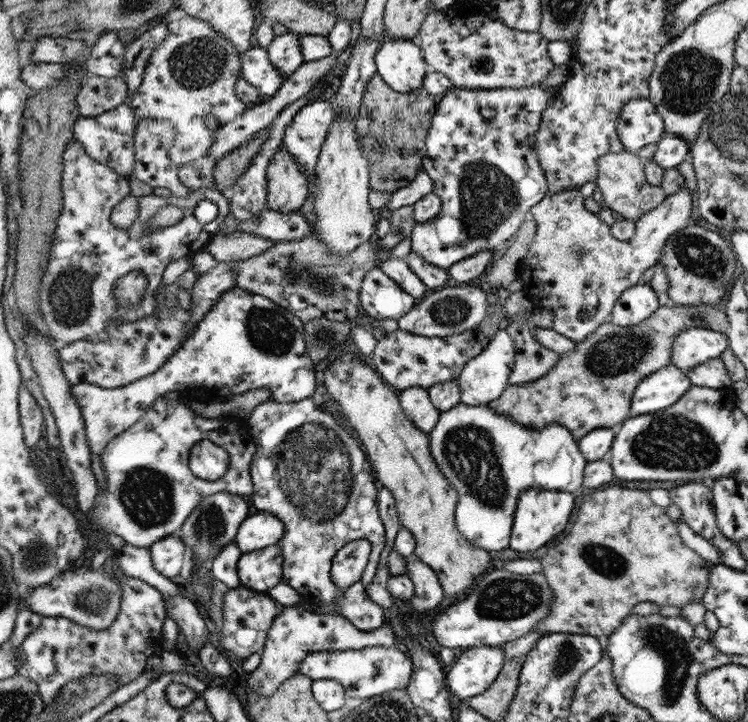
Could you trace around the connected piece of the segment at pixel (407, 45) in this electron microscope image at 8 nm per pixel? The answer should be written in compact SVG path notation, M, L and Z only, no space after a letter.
M384 39L375 56L377 73L399 93L413 93L423 86L429 71L417 41Z

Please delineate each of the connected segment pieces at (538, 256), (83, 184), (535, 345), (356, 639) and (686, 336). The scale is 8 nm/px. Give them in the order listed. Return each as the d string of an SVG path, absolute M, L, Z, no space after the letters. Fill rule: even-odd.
M684 186L676 195L667 196L656 209L644 214L637 222L635 236L626 242L613 237L607 225L597 214L589 212L579 192L580 187L565 188L562 193L545 196L533 206L530 214L535 219L537 230L532 239L527 257L519 265L521 292L535 307L546 308L554 314L551 330L554 333L580 342L592 335L600 324L610 317L618 297L631 286L637 285L644 271L655 268L666 247L666 238L692 224L692 197Z
M74 138L70 139L63 152L65 162L61 173L63 208L56 220L56 231L49 249L49 262L40 279L38 308L42 320L48 327L48 334L60 345L70 344L107 330L113 319L126 323L137 322L149 317L156 310L156 290L161 285L162 273L166 267L183 257L190 257L204 251L229 215L229 200L212 188L202 187L188 196L142 196L137 198L138 216L131 226L117 228L111 222L113 209L122 200L131 196L126 175L118 174L113 167L103 165L94 159ZM200 200L212 200L218 204L216 220L201 224L194 217L194 208ZM166 205L176 205L184 212L184 218L174 226L159 228L148 235L143 234L148 219ZM132 270L142 271L148 284L146 294L138 306L120 307L114 298L114 285L122 275Z
M529 320L512 322L505 332L514 338L516 356L508 377L509 385L524 385L546 375L560 358L560 353L542 346L533 336L535 326Z
M306 604L281 606L280 612L274 618L267 636L267 642L260 651L262 663L247 674L246 682L249 690L257 694L269 696L276 693L279 687L294 674L299 673L299 668L308 654L328 650L362 650L370 646L396 646L398 635L393 634L389 626L380 627L373 631L358 630L352 622L340 614L316 612Z
M704 328L687 329L673 340L671 362L688 373L692 367L719 356L729 348L727 334Z

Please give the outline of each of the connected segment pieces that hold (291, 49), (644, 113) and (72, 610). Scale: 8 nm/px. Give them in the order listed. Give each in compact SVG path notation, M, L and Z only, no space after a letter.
M288 32L282 35L276 35L270 45L267 53L269 60L282 73L284 80L293 76L301 64L305 62L300 41L300 35Z
M642 98L626 102L616 126L624 150L632 153L640 152L646 144L658 143L664 132L662 117L654 103Z
M113 559L100 568L93 568L90 561L82 566L66 569L46 585L33 589L21 597L20 607L30 607L40 618L55 617L74 620L94 630L108 628L120 612L120 583L116 581Z

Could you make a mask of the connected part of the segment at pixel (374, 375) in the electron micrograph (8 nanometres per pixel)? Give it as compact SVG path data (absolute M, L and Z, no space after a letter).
M354 353L339 354L336 359L326 367L324 374L324 383L329 398L338 403L342 409L344 418L348 420L350 426L356 430L362 447L367 448L367 460L371 463L373 473L378 477L392 496L395 498L396 510L406 534L415 538L414 554L425 562L432 570L435 570L436 576L444 590L445 596L450 600L468 592L468 588L474 587L474 580L478 576L486 574L490 567L490 552L478 548L475 544L468 542L455 523L455 508L458 504L458 495L430 456L430 436L429 433L418 430L414 422L404 414L400 406L399 394L389 386L381 376L373 369L367 360L362 360L361 356Z

